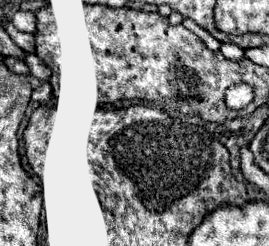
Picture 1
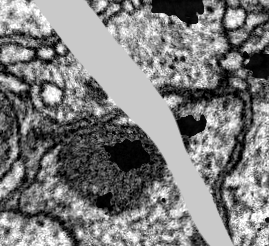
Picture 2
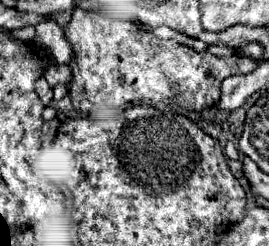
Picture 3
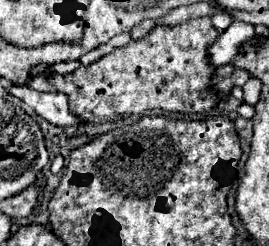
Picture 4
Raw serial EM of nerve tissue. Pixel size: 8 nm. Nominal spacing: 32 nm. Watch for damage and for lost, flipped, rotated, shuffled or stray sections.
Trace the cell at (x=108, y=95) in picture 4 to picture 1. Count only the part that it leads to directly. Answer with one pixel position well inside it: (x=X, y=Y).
(x=124, y=54)

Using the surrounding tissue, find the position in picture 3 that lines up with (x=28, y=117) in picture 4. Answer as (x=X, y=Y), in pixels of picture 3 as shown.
(x=257, y=103)

